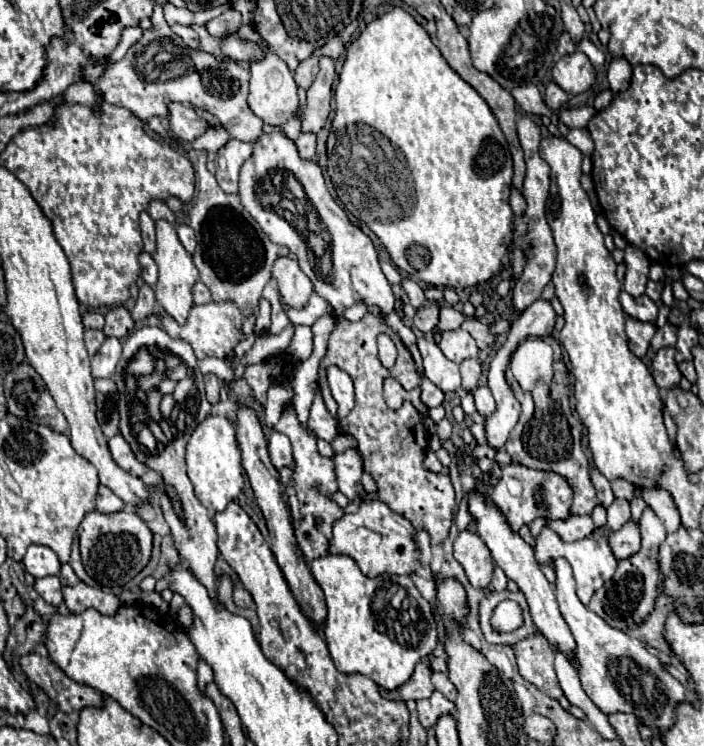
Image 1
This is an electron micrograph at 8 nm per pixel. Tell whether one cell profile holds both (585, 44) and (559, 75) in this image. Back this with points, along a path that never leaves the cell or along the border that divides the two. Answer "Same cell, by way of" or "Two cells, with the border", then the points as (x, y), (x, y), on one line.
Two cells, with the border (577, 48), (581, 52), (583, 52), (583, 54), (585, 54), (587, 58), (589, 58), (591, 64), (597, 69)

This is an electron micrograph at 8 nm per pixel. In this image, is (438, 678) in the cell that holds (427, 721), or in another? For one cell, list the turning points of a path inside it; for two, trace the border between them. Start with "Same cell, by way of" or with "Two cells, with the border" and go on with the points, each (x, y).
Two cells, with the border (436, 689), (440, 690), (445, 695), (445, 698), (448, 698), (450, 701), (454, 701)

